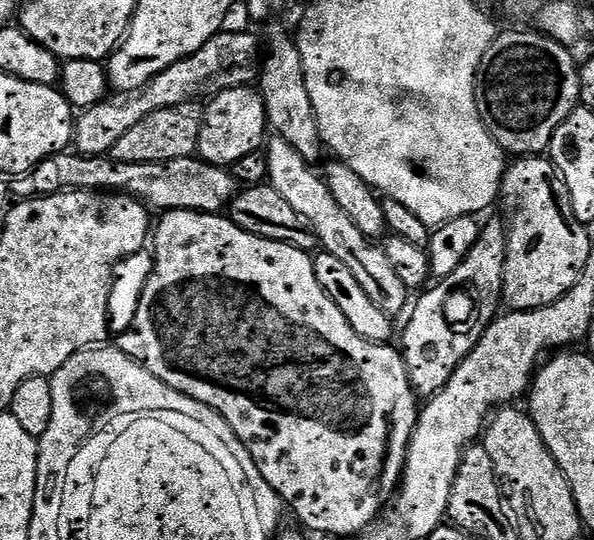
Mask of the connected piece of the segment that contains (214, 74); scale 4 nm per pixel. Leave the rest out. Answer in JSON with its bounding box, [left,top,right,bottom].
[75,29,263,155]

